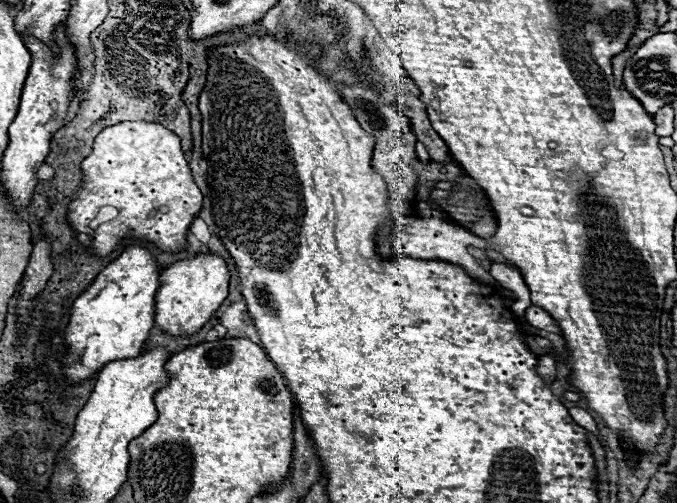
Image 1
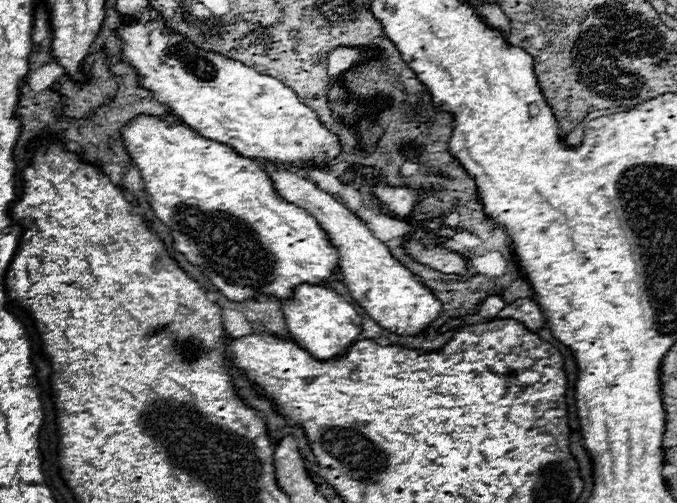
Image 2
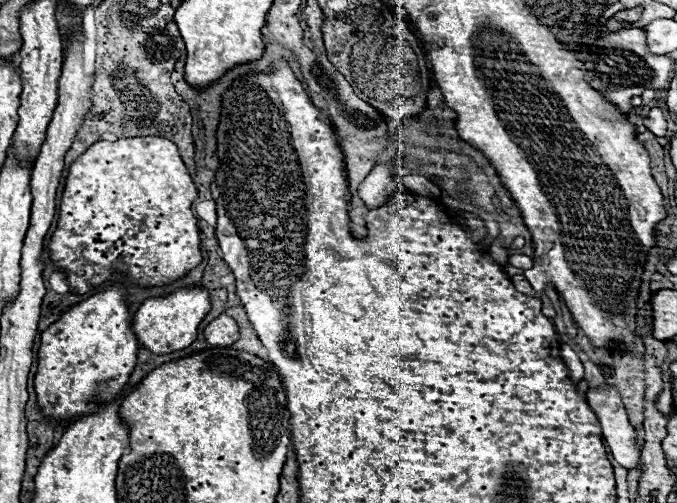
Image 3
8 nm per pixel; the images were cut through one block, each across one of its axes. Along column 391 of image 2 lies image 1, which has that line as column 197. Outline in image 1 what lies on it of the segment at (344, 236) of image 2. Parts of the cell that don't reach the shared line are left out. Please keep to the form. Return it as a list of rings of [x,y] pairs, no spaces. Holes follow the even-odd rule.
[[[210,252],[196,254],[194,258],[174,262],[170,268],[166,268],[160,274],[160,288],[156,292],[156,326],[160,326],[166,334],[172,334],[172,336],[190,336],[198,332],[226,300],[228,284],[230,284],[230,270],[224,258],[220,258],[218,254],[210,254]]]

